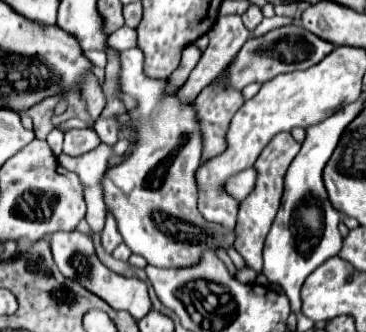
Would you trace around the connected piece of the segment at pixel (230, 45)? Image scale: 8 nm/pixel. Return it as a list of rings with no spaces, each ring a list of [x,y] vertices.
[[[221,16],[207,32],[207,36],[211,40],[207,50],[203,52],[199,64],[193,68],[189,80],[179,90],[179,98],[183,98],[183,102],[195,102],[197,94],[211,80],[215,80],[227,64],[231,64],[231,58],[235,58],[243,42],[247,42],[249,30],[243,26],[241,16]]]

